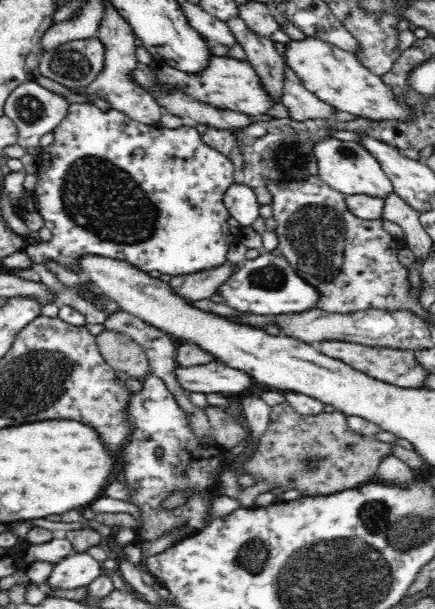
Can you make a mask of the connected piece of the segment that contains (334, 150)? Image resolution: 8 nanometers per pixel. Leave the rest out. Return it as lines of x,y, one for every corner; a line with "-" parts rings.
328,137
314,145
313,153
317,162
317,174
335,191
345,195
361,194
384,198
393,191
391,180
381,169
378,161
356,141
343,141

